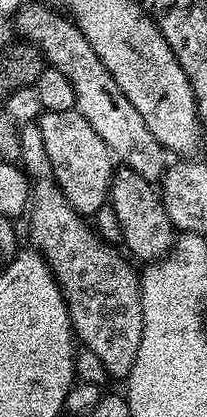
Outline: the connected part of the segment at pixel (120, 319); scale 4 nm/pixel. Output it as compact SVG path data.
M37 122L24 123L19 135L19 162L23 172L31 181L29 188L29 236L30 245L39 251L46 259L59 287L62 288L63 298L66 300L67 311L70 312L71 327L75 331L76 339L84 349L93 352L101 364L105 364L108 375L112 379L126 379L133 368L133 360L137 360L137 348L141 345L141 292L139 291L139 274L130 266L132 263L126 257L118 254L118 249L107 245L94 231L82 223L82 217L64 200L59 185L52 176L52 165L46 155L45 142L42 139L40 126Z

